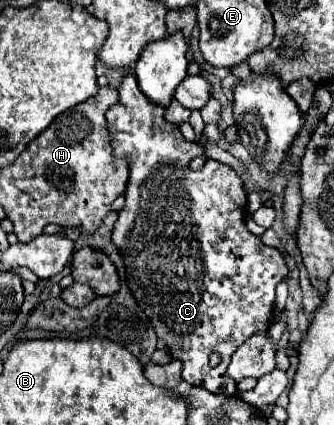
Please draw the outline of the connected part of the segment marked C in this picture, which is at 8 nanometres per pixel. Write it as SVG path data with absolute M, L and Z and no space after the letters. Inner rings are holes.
M134 74L124 76L120 88L120 100L106 112L108 130L112 138L114 158L126 160L130 178L126 184L126 204L118 212L118 220L114 224L112 242L118 246L120 256L124 258L126 268L126 284L136 298L142 312L150 318L158 338L162 338L172 354L172 358L182 362L182 378L188 384L196 384L206 388L208 392L234 396L238 392L236 382L224 374L230 354L236 352L250 336L264 334L274 316L274 292L278 282L288 274L288 266L284 256L270 246L264 246L262 240L248 232L244 216L246 216L246 192L240 176L226 164L206 158L204 168L198 172L178 170L178 186L182 184L184 206L170 206L166 198L170 196L170 186L156 184L154 174L162 166L188 166L192 158L204 156L204 146L198 142L188 142L178 126L172 126L164 118L164 110L160 106L152 106L148 98L140 94L136 86ZM210 354L218 354L222 358L220 368L212 368L208 364Z

